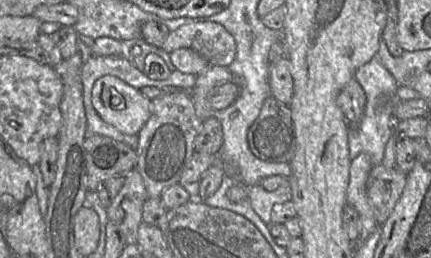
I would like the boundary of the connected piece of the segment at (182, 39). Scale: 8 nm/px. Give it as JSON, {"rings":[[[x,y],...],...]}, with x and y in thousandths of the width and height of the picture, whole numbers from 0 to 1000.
{"rings":[[[501,85],[429,93],[394,120],[374,190],[394,209],[418,186],[443,190],[487,252],[515,260],[529,260],[550,202],[543,143]]]}

